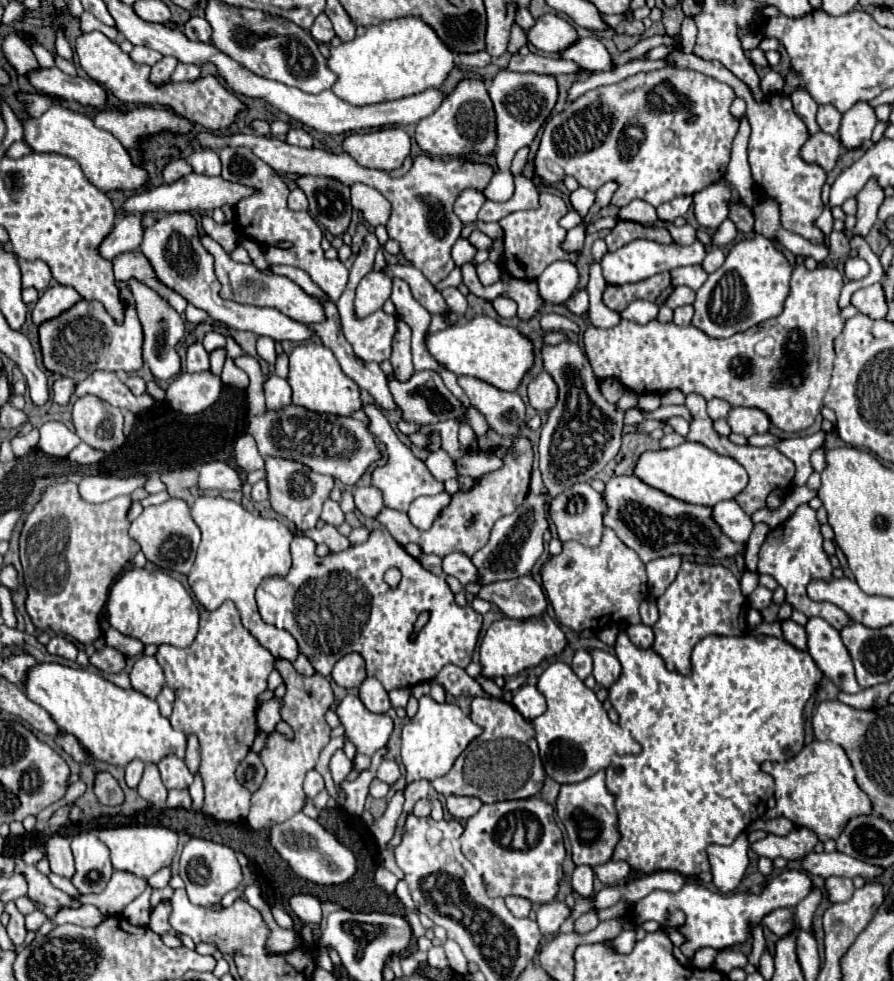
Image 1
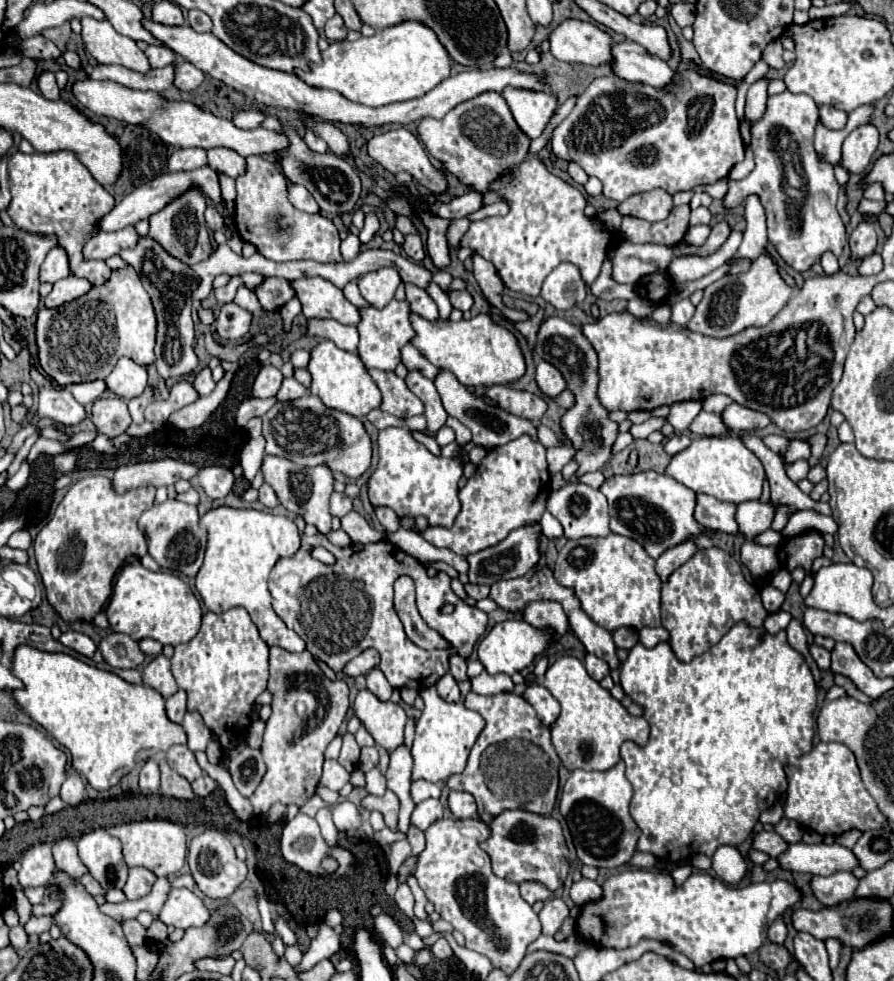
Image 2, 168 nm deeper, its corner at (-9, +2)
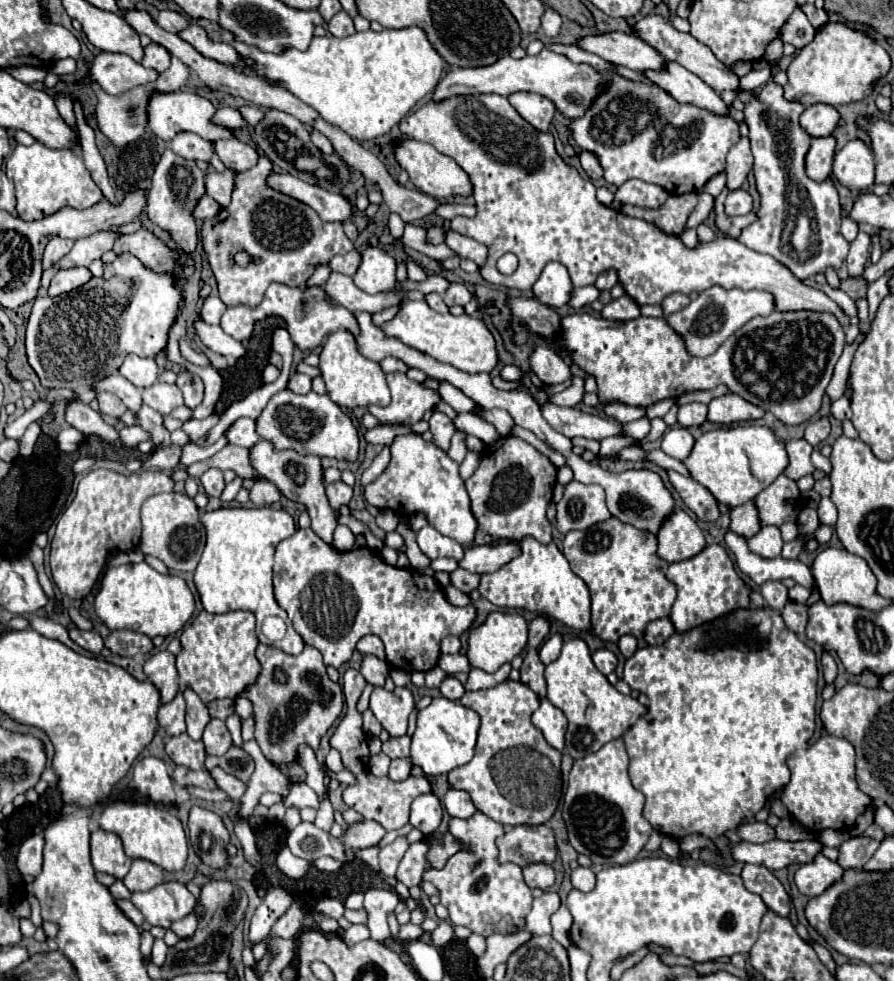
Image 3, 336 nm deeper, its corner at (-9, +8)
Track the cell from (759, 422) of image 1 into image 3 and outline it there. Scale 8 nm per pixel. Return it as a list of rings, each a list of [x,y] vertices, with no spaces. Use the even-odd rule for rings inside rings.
[[[729,392],[725,396],[713,398],[709,402],[709,412],[707,412],[707,420],[709,422],[717,422],[717,424],[731,424],[731,422],[745,422],[745,420],[755,420],[761,418],[765,412],[743,400],[741,396]]]

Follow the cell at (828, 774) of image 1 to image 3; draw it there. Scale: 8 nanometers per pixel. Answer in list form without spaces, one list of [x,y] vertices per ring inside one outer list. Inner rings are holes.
[[[821,736],[803,754],[787,760],[791,770],[791,782],[783,788],[781,800],[789,814],[803,826],[821,832],[827,828],[845,830],[851,828],[859,814],[863,814],[871,802],[867,794],[857,788],[855,780],[855,750],[853,746],[837,736]]]

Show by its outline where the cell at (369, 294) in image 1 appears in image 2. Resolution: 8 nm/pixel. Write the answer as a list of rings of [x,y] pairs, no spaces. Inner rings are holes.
[[[381,268],[359,278],[361,296],[375,308],[383,308],[393,300],[397,286],[401,284],[399,272],[395,268]]]

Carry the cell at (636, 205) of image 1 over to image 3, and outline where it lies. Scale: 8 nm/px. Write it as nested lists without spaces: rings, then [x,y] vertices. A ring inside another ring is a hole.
[[[627,180],[615,190],[613,208],[621,208],[623,204],[633,204],[641,208],[659,208],[663,200],[667,200],[667,192],[657,184],[647,184],[643,180]]]

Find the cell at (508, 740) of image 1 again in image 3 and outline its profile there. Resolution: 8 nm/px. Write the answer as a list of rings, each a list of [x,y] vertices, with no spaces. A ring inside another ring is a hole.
[[[505,680],[487,690],[465,692],[459,702],[481,716],[481,728],[473,760],[447,774],[451,788],[469,792],[475,808],[503,826],[545,824],[557,810],[563,780],[561,752],[551,748],[531,724],[539,696],[523,682]]]

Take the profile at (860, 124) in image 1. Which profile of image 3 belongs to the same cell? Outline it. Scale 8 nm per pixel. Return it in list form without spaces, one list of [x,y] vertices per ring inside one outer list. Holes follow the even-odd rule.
[[[861,140],[847,142],[833,160],[833,176],[849,190],[869,190],[875,184],[875,162]]]

